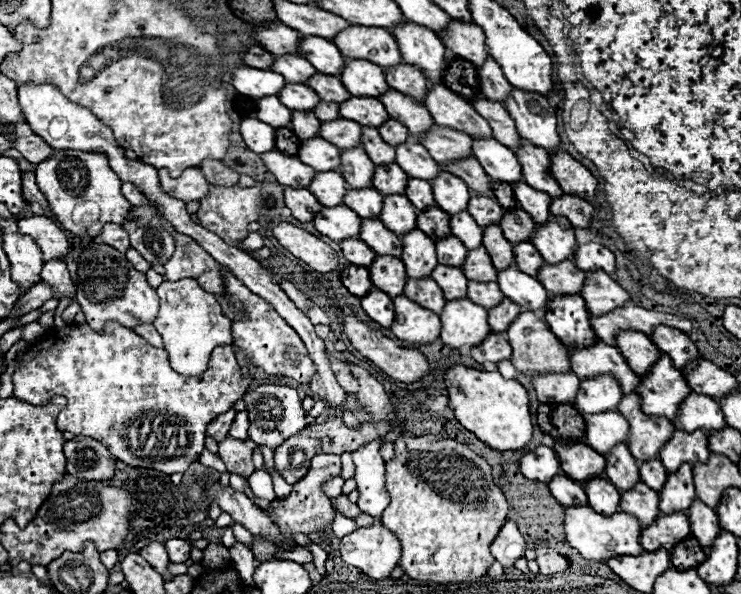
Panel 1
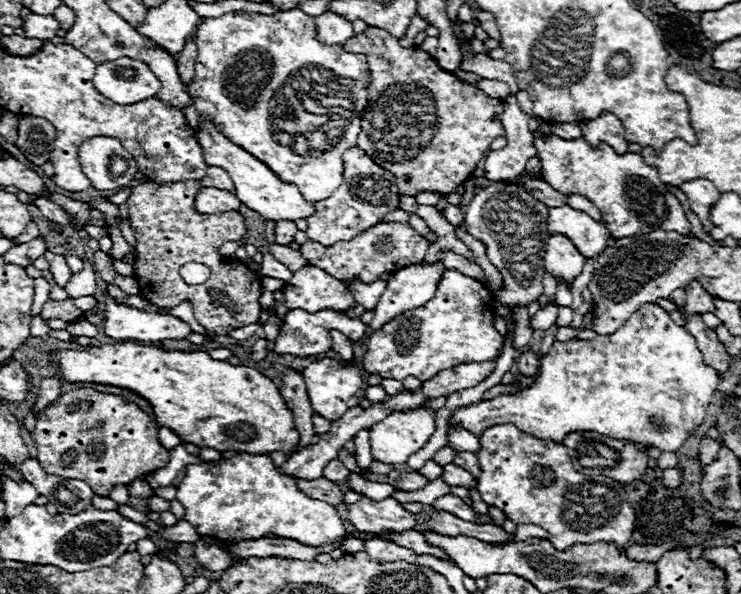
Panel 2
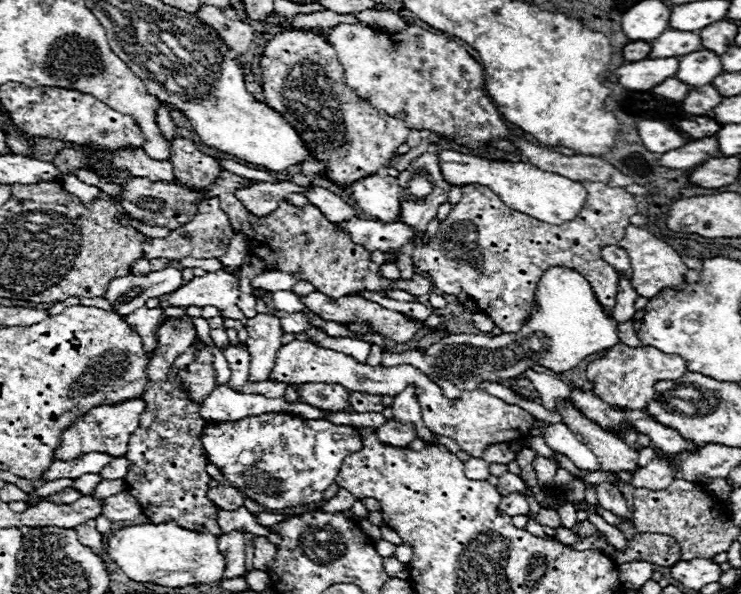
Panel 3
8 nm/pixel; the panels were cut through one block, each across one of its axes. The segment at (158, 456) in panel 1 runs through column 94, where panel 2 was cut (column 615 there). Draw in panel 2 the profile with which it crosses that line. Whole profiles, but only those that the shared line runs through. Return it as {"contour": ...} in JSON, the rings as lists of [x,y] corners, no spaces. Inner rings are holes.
{"contour":[[[646,304],[642,308],[638,308],[612,336],[596,336],[594,340],[568,340],[568,342],[554,342],[552,348],[548,350],[548,354],[540,360],[540,374],[538,374],[538,380],[524,392],[520,394],[514,394],[514,396],[498,396],[494,400],[482,400],[474,406],[466,406],[466,408],[460,408],[454,412],[454,418],[450,422],[450,426],[456,426],[456,424],[462,424],[466,430],[470,430],[474,436],[480,436],[486,426],[494,426],[494,424],[502,424],[502,422],[514,422],[518,428],[526,430],[528,434],[534,434],[536,438],[552,438],[556,442],[562,442],[562,438],[570,432],[578,432],[578,430],[588,430],[588,432],[598,432],[598,434],[604,434],[604,436],[610,436],[610,438],[620,438],[620,440],[628,440],[628,442],[634,442],[638,448],[642,450],[648,450],[648,448],[658,448],[660,452],[676,452],[684,440],[688,436],[692,436],[692,432],[704,422],[704,416],[706,416],[706,410],[708,410],[708,404],[718,388],[718,382],[720,382],[720,376],[716,374],[714,368],[708,368],[702,360],[702,352],[698,350],[696,346],[696,340],[692,334],[688,334],[682,326],[678,326],[670,314],[656,306],[656,304]]]}

